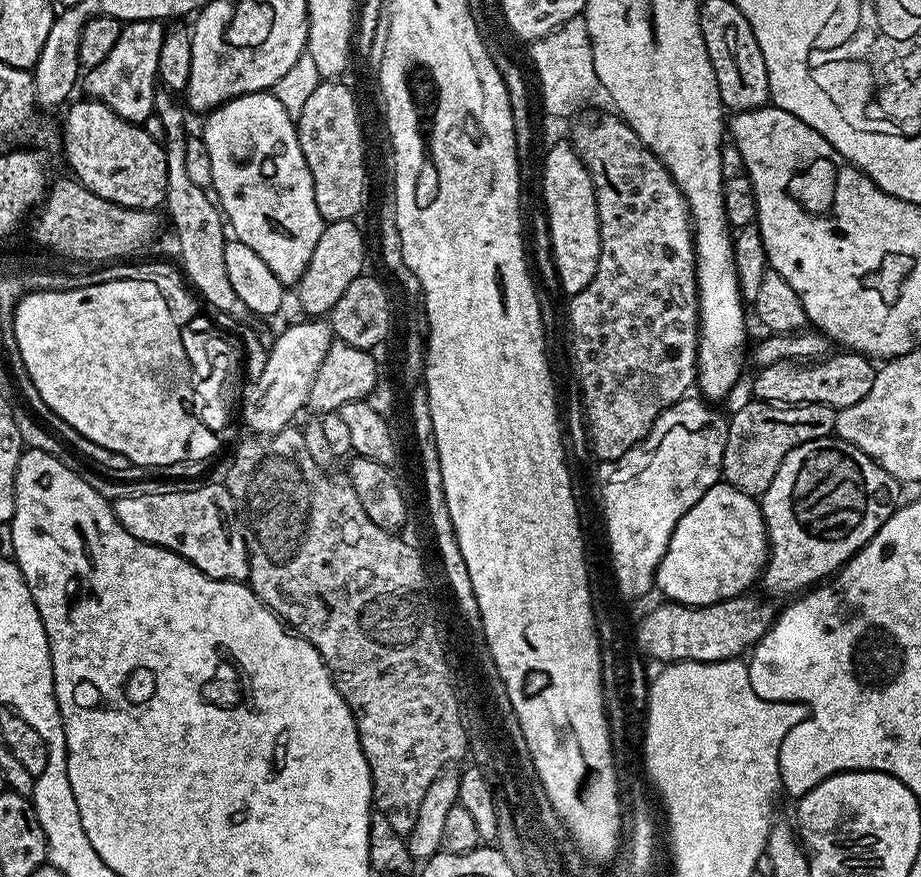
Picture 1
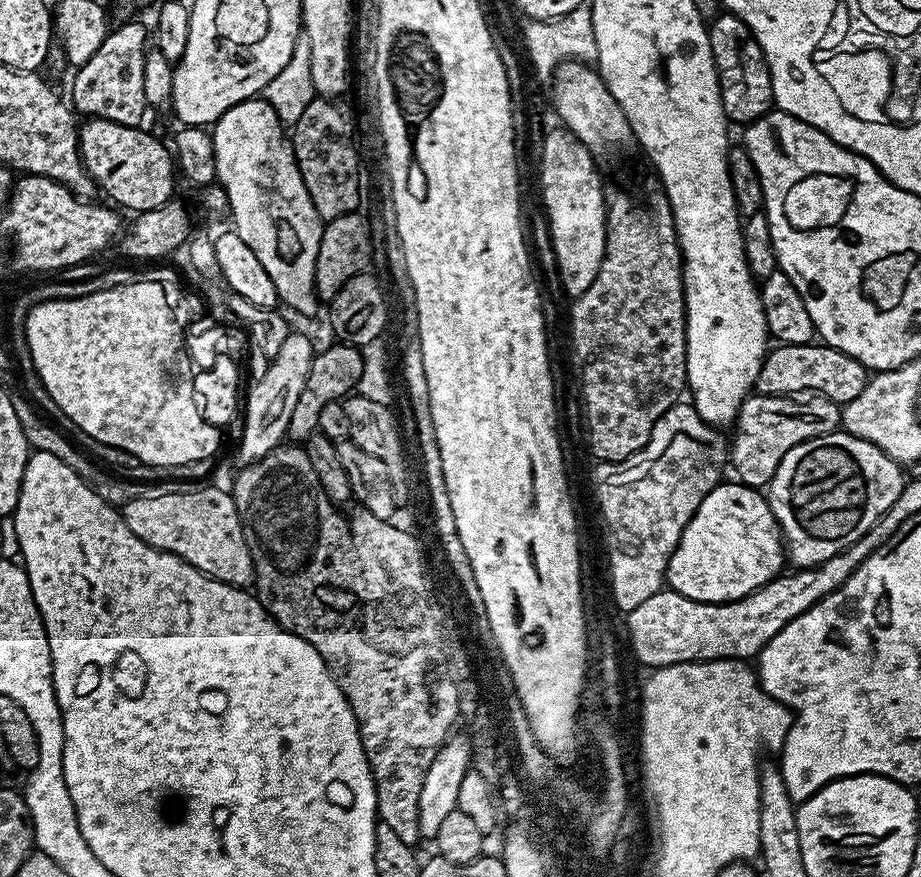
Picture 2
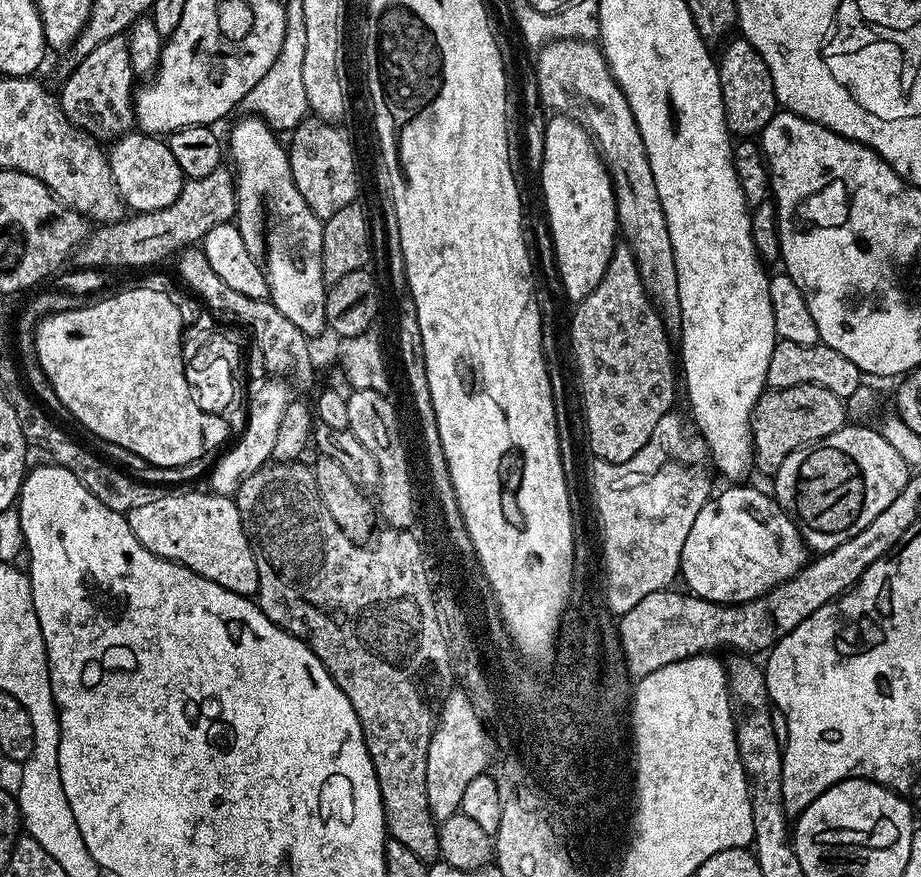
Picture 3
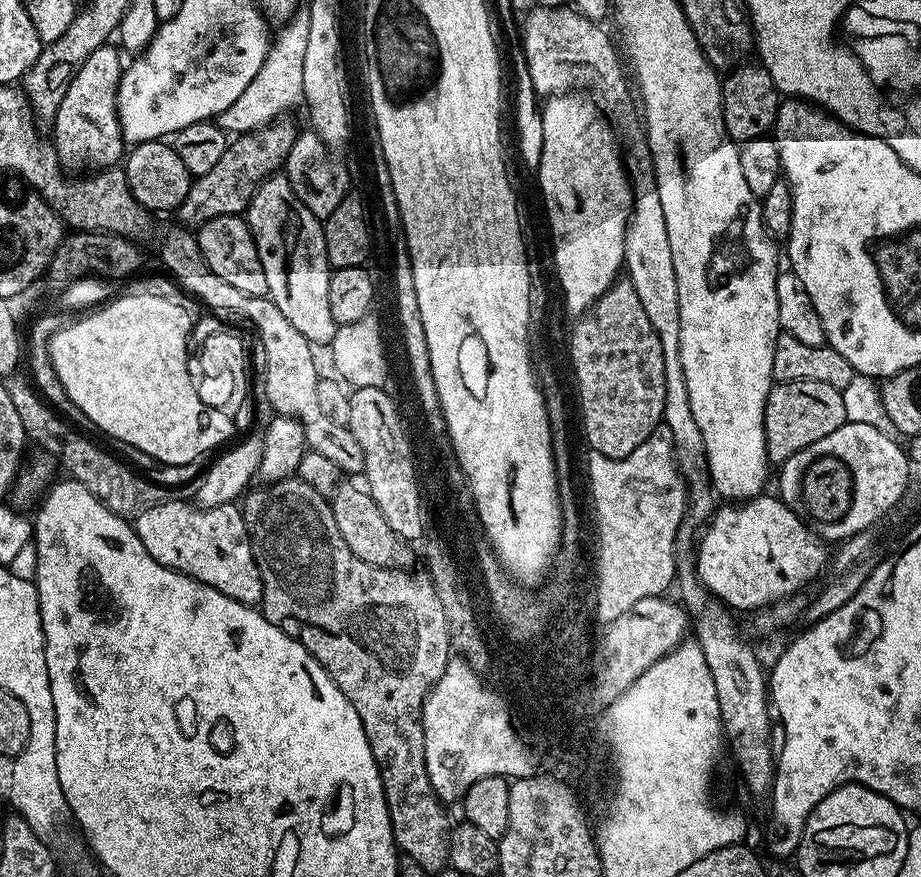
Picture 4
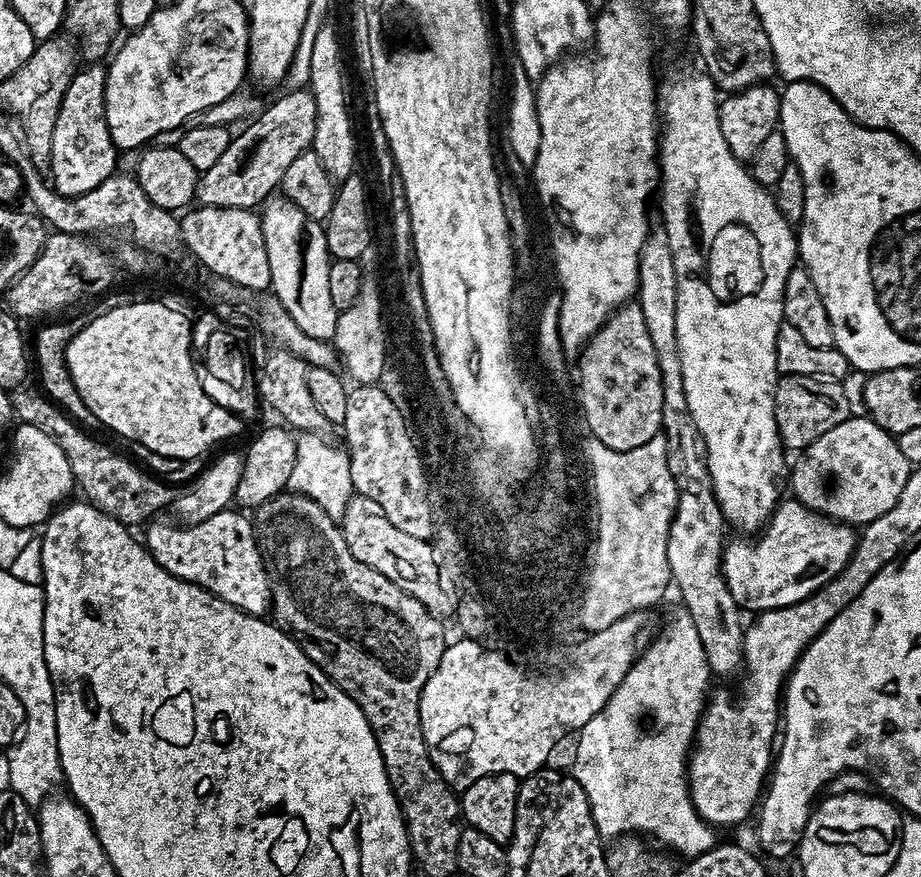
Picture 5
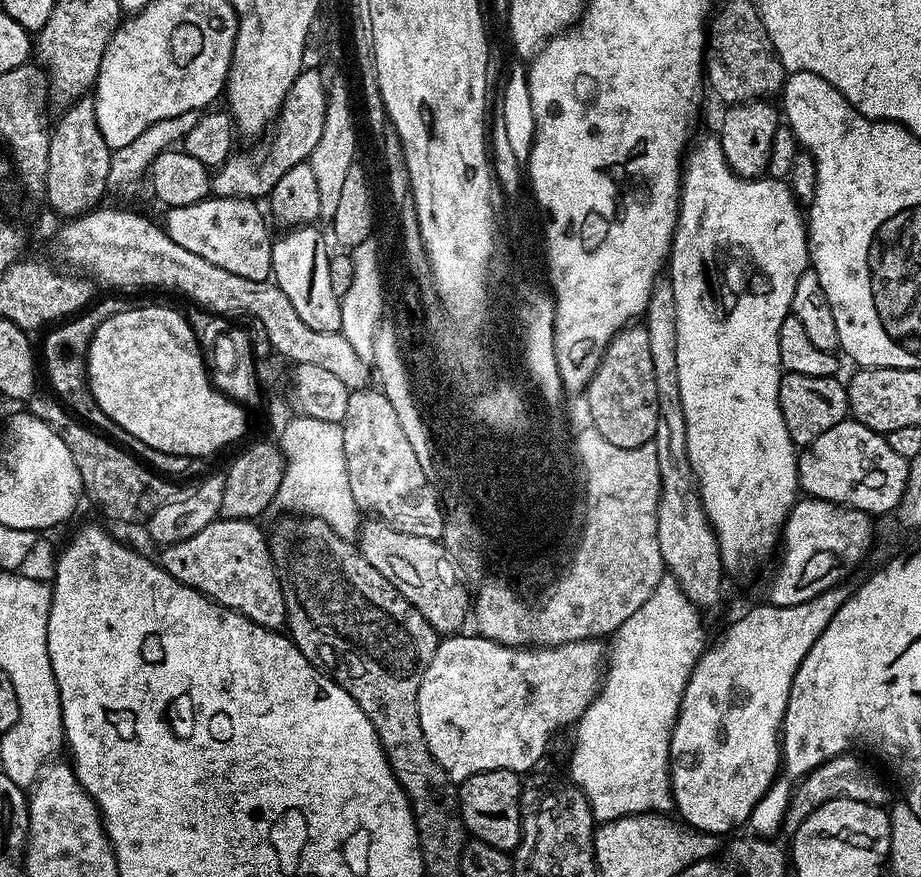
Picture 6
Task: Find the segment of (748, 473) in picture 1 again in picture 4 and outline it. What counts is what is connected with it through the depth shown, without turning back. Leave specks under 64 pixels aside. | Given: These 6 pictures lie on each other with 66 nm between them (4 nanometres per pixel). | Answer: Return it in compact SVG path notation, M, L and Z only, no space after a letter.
M795 380L785 384L773 383L768 391L764 407L764 433L768 459L773 465L782 466L798 450L834 434L846 422L845 407L841 389L826 386L826 382Z

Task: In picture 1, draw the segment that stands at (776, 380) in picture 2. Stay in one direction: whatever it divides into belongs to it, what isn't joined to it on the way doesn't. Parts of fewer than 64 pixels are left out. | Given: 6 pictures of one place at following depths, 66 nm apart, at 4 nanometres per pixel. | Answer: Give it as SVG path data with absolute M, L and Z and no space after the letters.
M847 350L837 351L815 362L797 362L783 360L770 366L760 368L752 380L752 396L763 404L795 406L798 404L825 404L837 410L846 406L854 406L854 402L862 402L866 394L870 394L870 386L874 386L877 365L867 356Z

